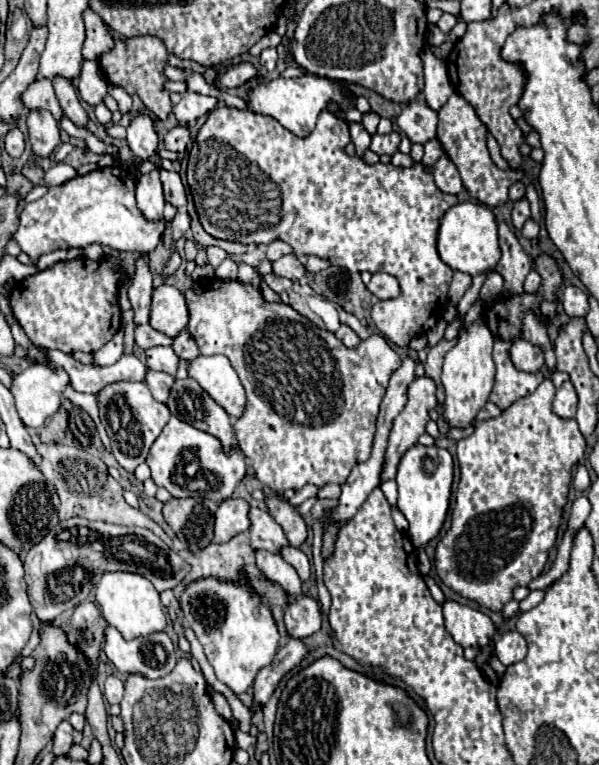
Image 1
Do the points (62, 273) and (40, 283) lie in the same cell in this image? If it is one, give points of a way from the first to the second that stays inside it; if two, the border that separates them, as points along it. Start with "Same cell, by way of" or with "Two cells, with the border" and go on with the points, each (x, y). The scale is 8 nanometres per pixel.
Same cell, by way of (50, 279)

